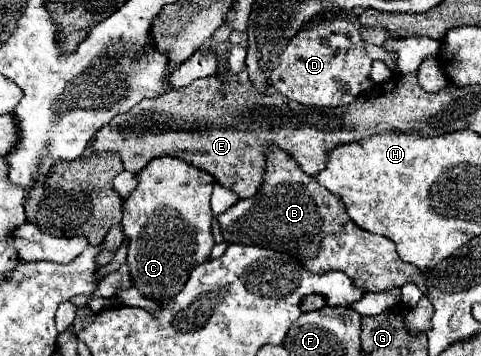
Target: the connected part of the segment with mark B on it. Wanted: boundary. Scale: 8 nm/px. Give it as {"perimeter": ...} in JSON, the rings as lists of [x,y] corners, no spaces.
{"perimeter":[[[278,147],[270,149],[266,179],[260,191],[250,199],[240,199],[228,211],[220,213],[216,221],[220,223],[226,243],[260,245],[288,253],[310,273],[342,271],[362,291],[378,293],[412,281],[426,293],[424,273],[418,267],[404,263],[388,237],[356,227],[340,199],[318,185],[314,177],[306,175],[296,161],[292,161],[292,157]]]}

